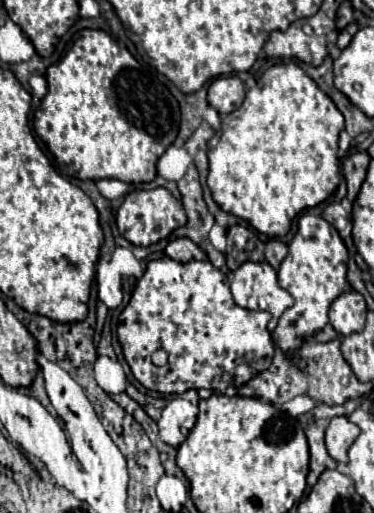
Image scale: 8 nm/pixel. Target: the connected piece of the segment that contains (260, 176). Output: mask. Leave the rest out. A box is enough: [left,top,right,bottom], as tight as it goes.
[208,62,344,236]

